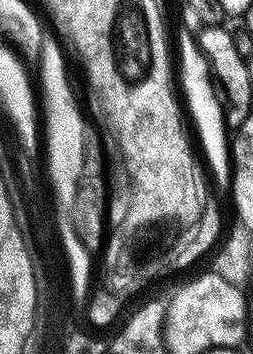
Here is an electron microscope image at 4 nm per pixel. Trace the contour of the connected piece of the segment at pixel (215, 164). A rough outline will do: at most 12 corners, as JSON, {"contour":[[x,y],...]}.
{"contour":[[193,31],[177,79],[214,190],[232,192],[225,105]]}

